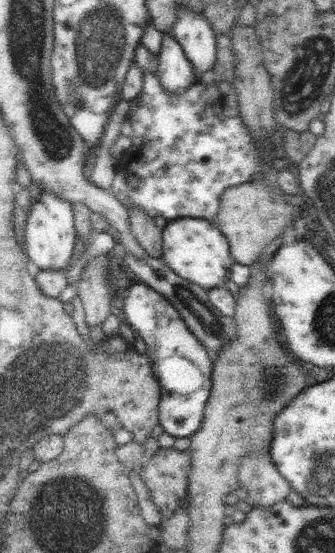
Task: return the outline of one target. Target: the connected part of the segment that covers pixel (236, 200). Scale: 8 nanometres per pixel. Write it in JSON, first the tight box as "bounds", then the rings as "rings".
{"bounds":[213,180,297,266],"rings":[[[260,180],[230,186],[223,193],[213,223],[226,237],[234,261],[250,266],[257,262],[264,248],[279,234],[297,228],[297,221],[293,218],[293,207],[284,200],[283,193],[271,192]]]}

